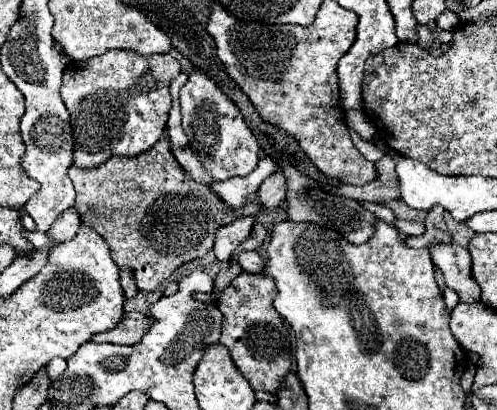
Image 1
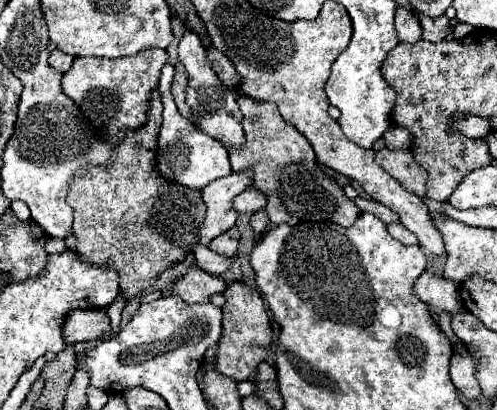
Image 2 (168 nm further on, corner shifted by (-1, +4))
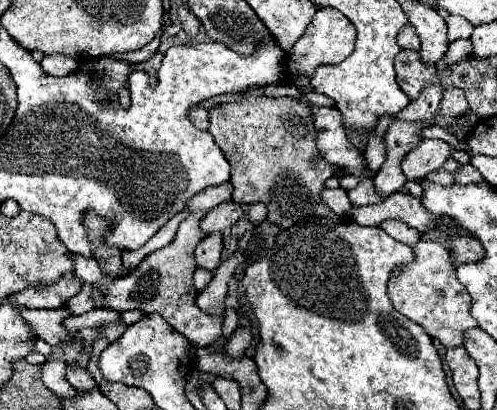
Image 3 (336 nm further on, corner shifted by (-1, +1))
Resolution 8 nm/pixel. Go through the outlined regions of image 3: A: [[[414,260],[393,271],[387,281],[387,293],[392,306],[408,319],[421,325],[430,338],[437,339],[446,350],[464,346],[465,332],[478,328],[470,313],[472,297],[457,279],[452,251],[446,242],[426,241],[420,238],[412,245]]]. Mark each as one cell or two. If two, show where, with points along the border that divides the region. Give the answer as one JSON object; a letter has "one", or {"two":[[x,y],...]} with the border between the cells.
{"A":"one"}

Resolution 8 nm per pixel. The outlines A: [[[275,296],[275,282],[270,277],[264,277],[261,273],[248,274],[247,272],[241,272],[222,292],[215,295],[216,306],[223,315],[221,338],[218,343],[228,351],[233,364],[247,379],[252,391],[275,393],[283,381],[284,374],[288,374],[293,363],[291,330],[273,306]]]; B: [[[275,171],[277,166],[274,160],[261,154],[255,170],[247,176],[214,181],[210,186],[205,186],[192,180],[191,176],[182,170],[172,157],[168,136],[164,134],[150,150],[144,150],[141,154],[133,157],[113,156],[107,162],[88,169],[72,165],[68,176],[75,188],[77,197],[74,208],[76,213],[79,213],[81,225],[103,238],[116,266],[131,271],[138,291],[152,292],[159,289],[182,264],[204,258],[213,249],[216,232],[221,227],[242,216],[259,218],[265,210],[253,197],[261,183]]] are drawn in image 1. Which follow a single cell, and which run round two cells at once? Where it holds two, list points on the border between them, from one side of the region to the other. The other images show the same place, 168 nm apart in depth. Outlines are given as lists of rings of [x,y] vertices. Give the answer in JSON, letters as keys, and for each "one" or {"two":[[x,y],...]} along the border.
{"A":"one","B":{"two":[[210,186],[210,189],[233,211],[248,199],[252,200]]}}

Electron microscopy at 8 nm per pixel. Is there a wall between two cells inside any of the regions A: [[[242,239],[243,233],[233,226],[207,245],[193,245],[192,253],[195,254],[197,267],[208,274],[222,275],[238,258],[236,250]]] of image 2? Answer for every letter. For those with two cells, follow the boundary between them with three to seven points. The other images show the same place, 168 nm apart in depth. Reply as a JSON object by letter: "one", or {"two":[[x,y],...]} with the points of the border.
{"A":{"two":[[207,245],[217,253],[228,256],[237,255]]}}

